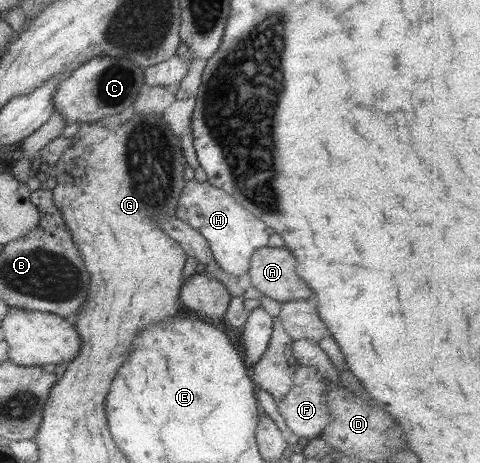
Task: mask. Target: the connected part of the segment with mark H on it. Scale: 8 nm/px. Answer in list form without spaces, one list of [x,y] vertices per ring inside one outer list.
[[[195,179],[186,181],[180,196],[176,217],[189,223],[207,240],[221,269],[232,276],[249,273],[253,252],[267,246],[269,241],[270,235],[265,233],[266,225],[263,225],[263,221],[257,221],[249,211],[236,203],[233,196],[207,181],[202,183]]]

